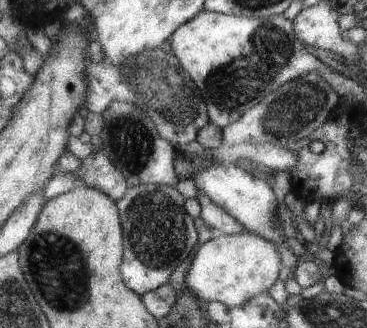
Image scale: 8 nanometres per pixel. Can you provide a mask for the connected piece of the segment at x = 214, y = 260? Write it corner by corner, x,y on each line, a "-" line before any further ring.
215,232
209,241
197,249
183,283
191,295
203,301
217,301
227,307
239,307
254,295
267,292
277,280
279,268
279,253
275,245
265,238
249,232

